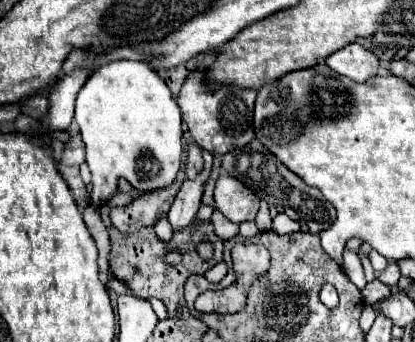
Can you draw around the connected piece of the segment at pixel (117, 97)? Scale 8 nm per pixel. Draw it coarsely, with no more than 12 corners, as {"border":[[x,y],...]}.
{"border":[[144,61],[76,99],[92,203],[174,183],[180,109]]}

